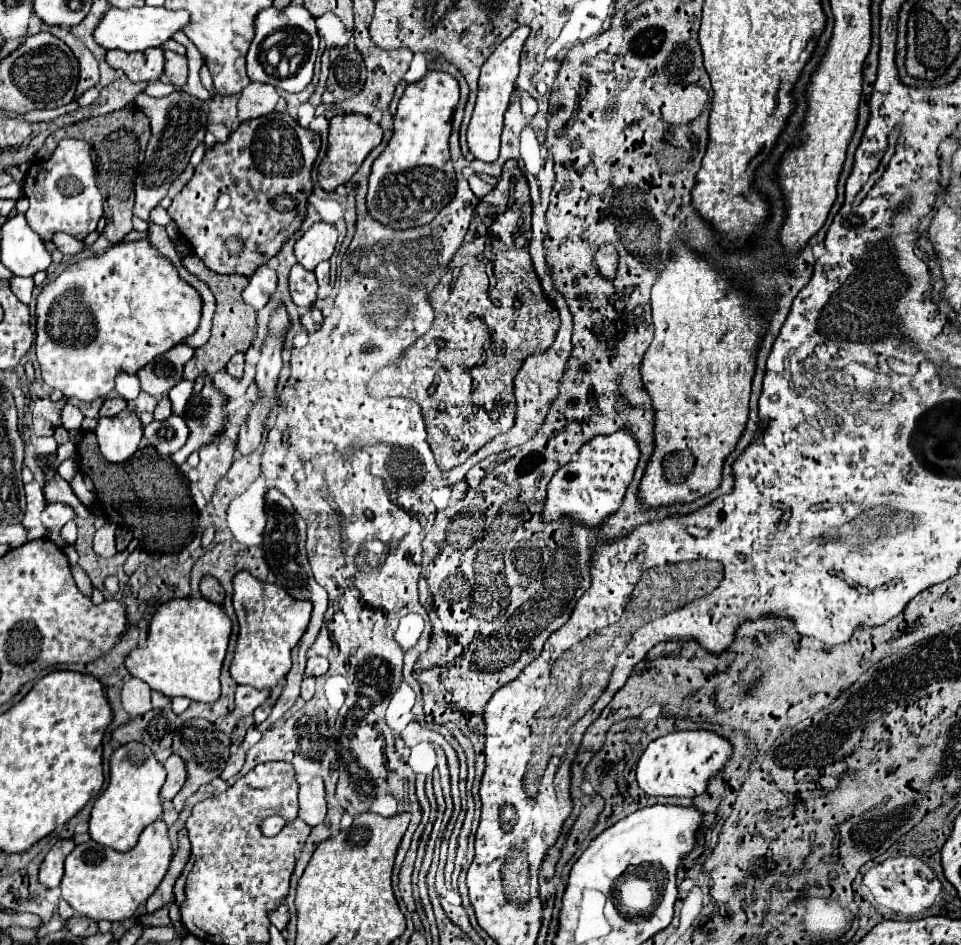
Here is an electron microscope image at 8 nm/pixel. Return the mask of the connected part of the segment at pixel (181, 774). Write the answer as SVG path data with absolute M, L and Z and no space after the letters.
M171 754L165 760L165 770L167 770L167 780L161 788L161 798L171 800L183 788L185 780L187 780L187 770L185 770L183 758L179 754Z

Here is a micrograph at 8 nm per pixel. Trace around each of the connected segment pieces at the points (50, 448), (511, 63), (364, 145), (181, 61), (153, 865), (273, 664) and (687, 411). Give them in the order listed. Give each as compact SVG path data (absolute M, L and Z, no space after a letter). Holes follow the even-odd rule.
M53 436L37 437L34 441L38 455L47 456L56 453L58 444Z
M519 26L505 42L501 42L495 48L495 52L489 56L489 60L485 60L485 64L481 68L479 94L477 94L473 118L471 118L471 124L467 130L467 144L469 144L469 150L475 154L475 158L479 158L483 162L495 162L499 156L503 114L507 112L509 98L511 98L511 92L513 92L517 76L519 76L519 58L521 58L525 40L529 38L529 32L531 32L529 26Z
M341 114L341 116L333 116L331 124L329 124L329 146L327 146L327 156L323 158L323 162L319 164L319 184L323 190L331 192L337 186L345 184L363 164L363 160L367 158L367 154L379 146L383 138L383 130L379 128L379 124L373 124L367 116L363 114Z
M165 50L165 76L175 88L181 88L187 82L187 58Z
M163 820L153 822L153 826L147 826L143 830L143 834L139 836L137 846L133 850L129 850L129 852L117 852L113 848L101 846L101 844L97 844L97 842L91 840L91 842L75 846L75 850L67 856L67 860L65 860L65 876L61 880L61 894L69 902L69 906L77 914L81 914L81 916L87 916L87 918L91 918L95 922L99 922L99 920L121 922L121 920L133 918L135 910L143 902L147 902L147 898L155 892L155 888L165 878L171 860L173 860L173 848L171 848L167 824Z
M239 572L233 578L233 588L239 640L231 664L231 678L237 684L249 684L259 690L273 688L291 670L291 650L297 646L309 624L311 602L293 598L277 584L259 582L249 572Z
M673 242L673 248L673 258L667 262L651 290L655 338L641 362L643 386L655 410L655 448L639 482L637 498L645 508L655 510L669 504L691 504L693 500L703 498L705 494L719 488L723 464L735 450L747 424L749 392L755 368L753 356L759 338L765 334L765 324L759 322L753 306L749 306L747 292L729 290L729 276L713 272L707 262L689 252L681 242ZM675 450L689 450L697 460L689 478L681 484L669 482L661 468L661 460Z

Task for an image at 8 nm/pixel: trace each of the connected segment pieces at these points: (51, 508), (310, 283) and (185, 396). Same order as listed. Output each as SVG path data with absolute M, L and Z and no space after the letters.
M49 504L41 514L41 520L49 531L48 538L55 542L59 548L65 546L65 540L61 538L61 528L73 518L75 516L73 516L71 506L65 506L65 504Z
M293 264L289 274L289 290L293 296L293 302L303 308L311 308L311 304L317 300L317 278L313 272L305 270L301 264Z
M189 380L179 382L170 390L168 396L171 398L171 402L173 402L173 412L175 414L183 415L191 392L193 392L193 382L189 382Z

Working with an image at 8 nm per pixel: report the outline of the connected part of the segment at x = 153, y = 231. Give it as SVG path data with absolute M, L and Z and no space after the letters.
M151 224L151 226L149 226L149 240L151 240L151 244L166 258L167 256L171 256L173 252L176 252L165 227Z

